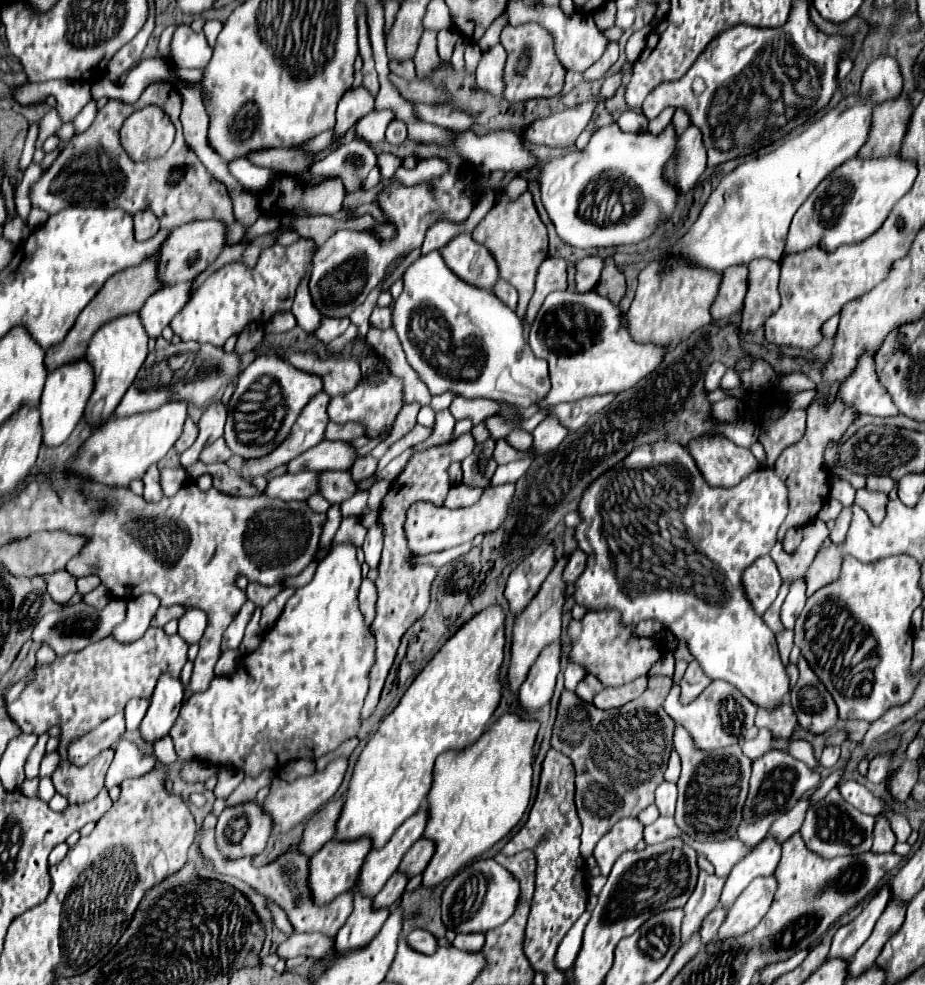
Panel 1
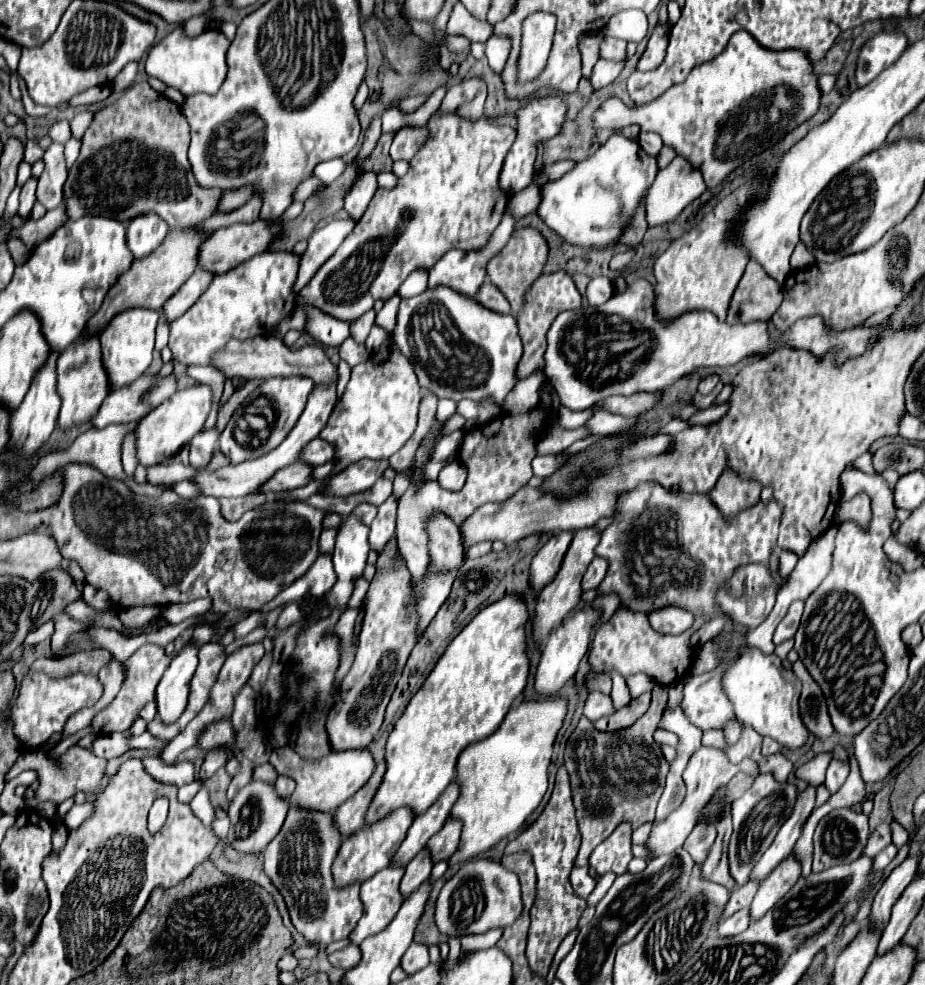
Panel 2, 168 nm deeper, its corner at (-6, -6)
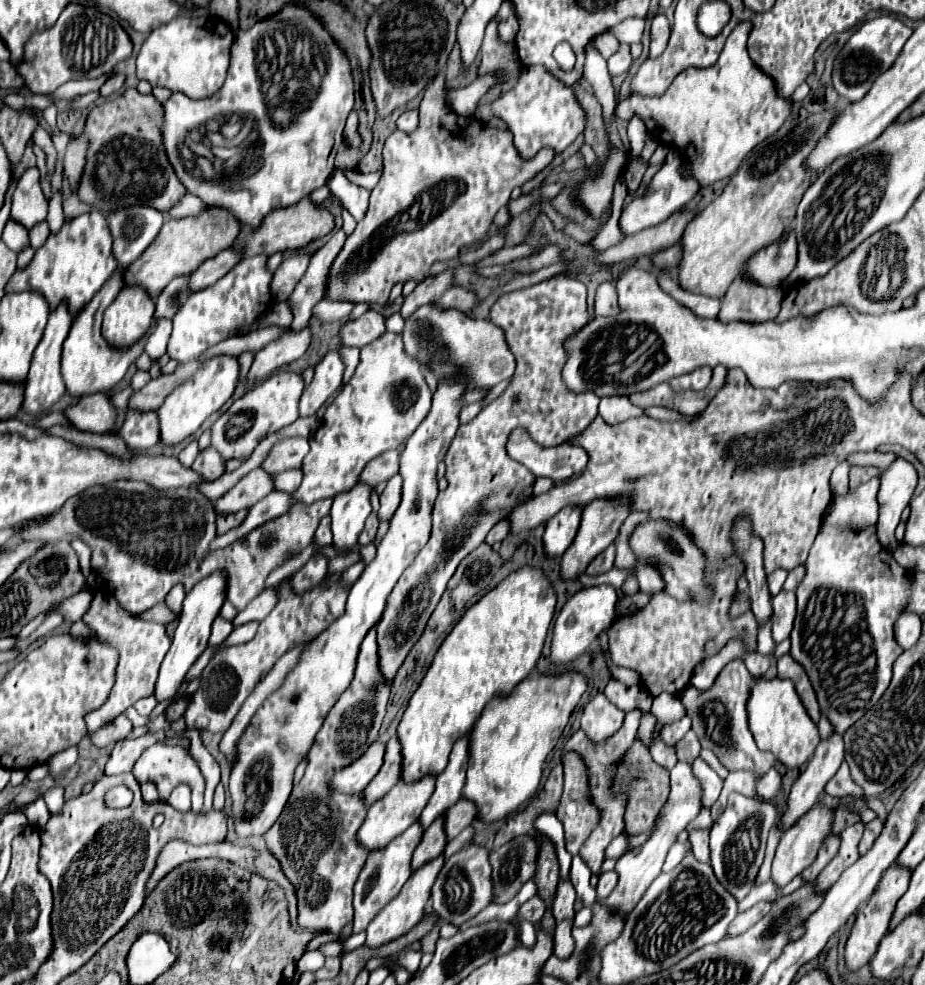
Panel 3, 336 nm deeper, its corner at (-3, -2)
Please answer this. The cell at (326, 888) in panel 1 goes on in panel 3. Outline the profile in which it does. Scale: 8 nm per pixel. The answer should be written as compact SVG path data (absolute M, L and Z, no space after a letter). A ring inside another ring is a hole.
M425 777L413 785L405 785L405 783L397 783L381 801L373 803L367 811L367 817L363 821L363 825L357 831L357 841L367 849L367 851L379 851L385 849L397 835L401 835L409 825L413 825L421 811L425 809L431 793L435 789L435 779L433 777Z

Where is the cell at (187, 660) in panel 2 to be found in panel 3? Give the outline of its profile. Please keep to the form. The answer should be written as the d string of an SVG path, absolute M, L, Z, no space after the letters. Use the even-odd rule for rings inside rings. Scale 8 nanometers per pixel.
M217 571L217 573L209 575L207 579L203 579L201 583L197 583L197 587L193 587L191 593L185 595L183 611L179 615L179 627L177 627L177 631L173 635L171 649L165 655L163 663L161 663L159 677L157 677L157 683L155 683L155 693L153 695L155 695L157 701L169 701L169 699L177 697L177 693L181 691L181 685L185 681L187 671L193 667L193 663L197 661L197 657L207 647L211 623L217 617L223 601L225 601L225 573L223 571Z

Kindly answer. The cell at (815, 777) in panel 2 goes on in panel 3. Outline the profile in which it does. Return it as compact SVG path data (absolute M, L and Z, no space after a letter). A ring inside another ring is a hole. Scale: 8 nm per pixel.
M769 769L761 783L757 785L757 795L771 799L771 795L777 795L781 791L781 773L777 769Z

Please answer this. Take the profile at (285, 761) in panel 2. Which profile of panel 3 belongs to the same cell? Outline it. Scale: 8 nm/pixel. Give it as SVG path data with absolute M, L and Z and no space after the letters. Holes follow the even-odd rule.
M375 741L357 761L353 761L347 767L335 769L333 779L331 779L331 789L349 793L349 795L361 793L379 771L383 763L383 753L385 753L385 745Z

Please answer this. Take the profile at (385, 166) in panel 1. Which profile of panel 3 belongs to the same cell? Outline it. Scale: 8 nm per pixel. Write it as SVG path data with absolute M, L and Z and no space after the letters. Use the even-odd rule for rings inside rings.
M339 229L339 233L331 235L331 239L311 257L307 273L301 277L297 283L293 295L289 297L291 307L293 307L293 331L301 331L309 325L311 319L311 309L315 303L323 299L323 289L325 289L325 277L329 271L329 263L337 257L337 251L341 251L341 243L345 243L345 231Z

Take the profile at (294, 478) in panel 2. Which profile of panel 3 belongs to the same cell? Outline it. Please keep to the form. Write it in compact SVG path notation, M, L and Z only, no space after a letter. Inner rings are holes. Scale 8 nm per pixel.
M261 467L253 469L215 503L217 513L235 513L239 509L249 509L271 491L275 491L273 475L265 473Z

